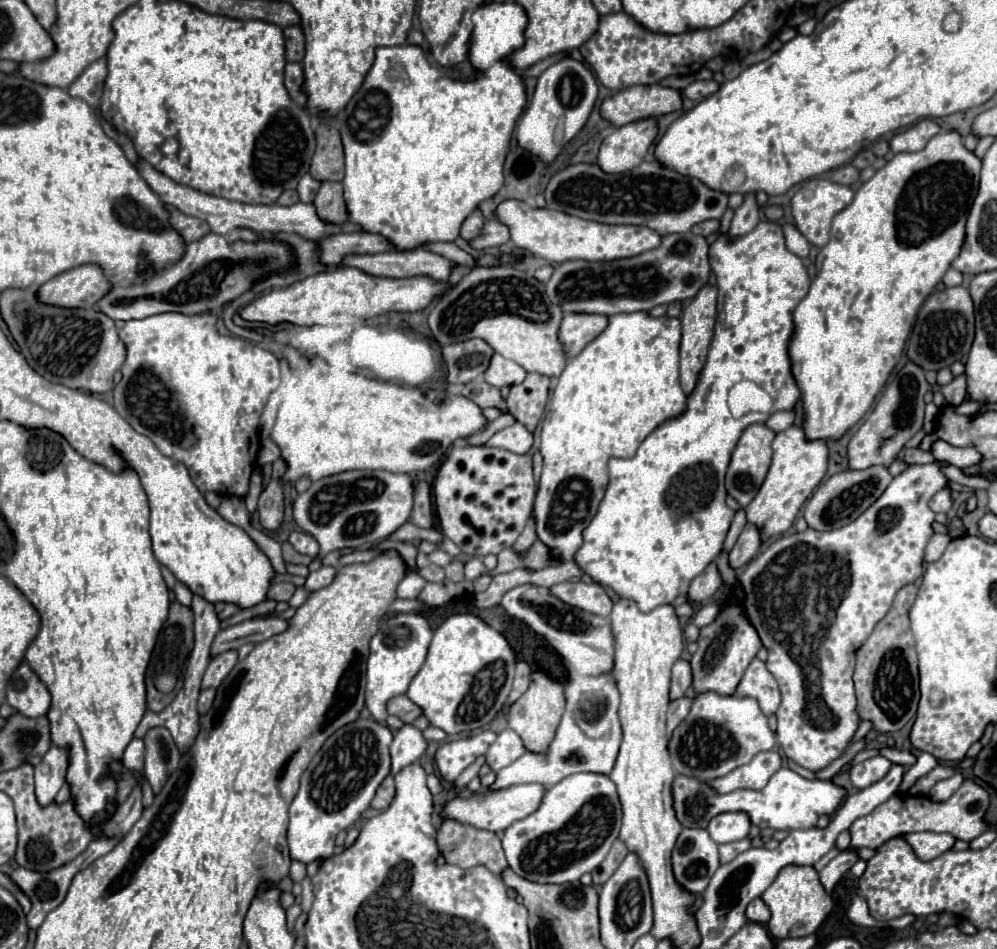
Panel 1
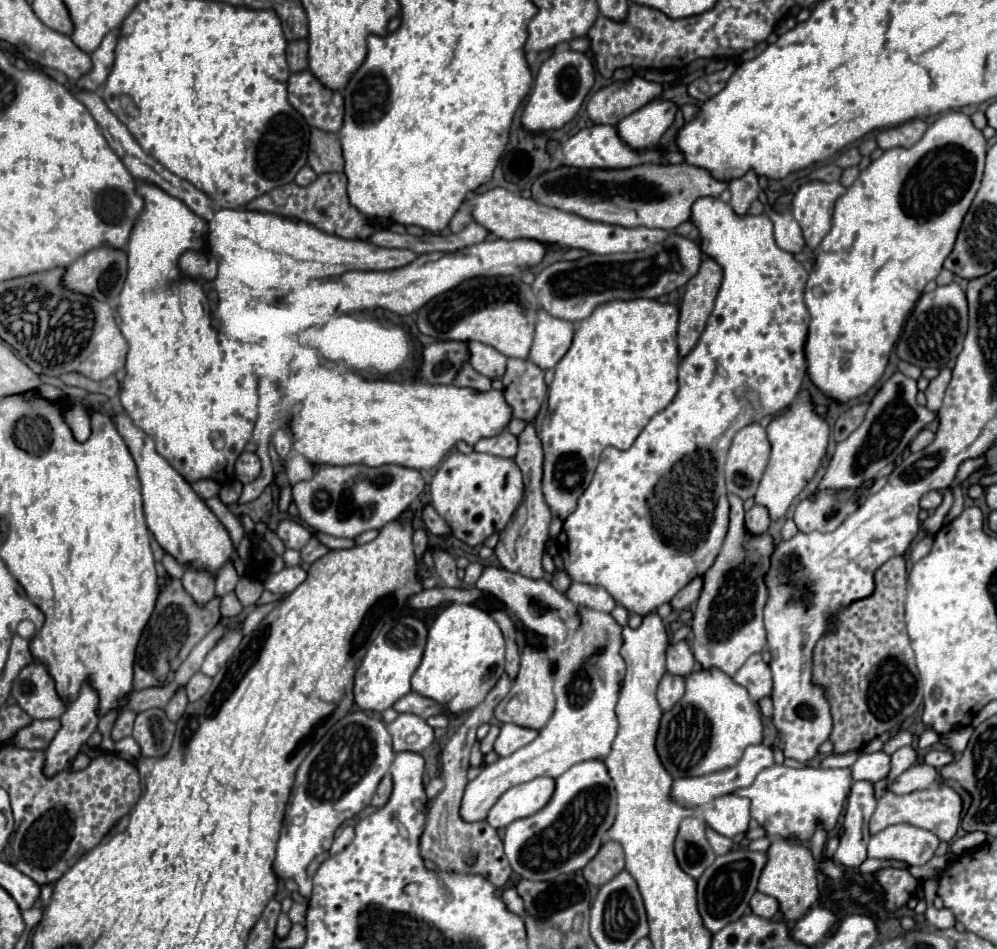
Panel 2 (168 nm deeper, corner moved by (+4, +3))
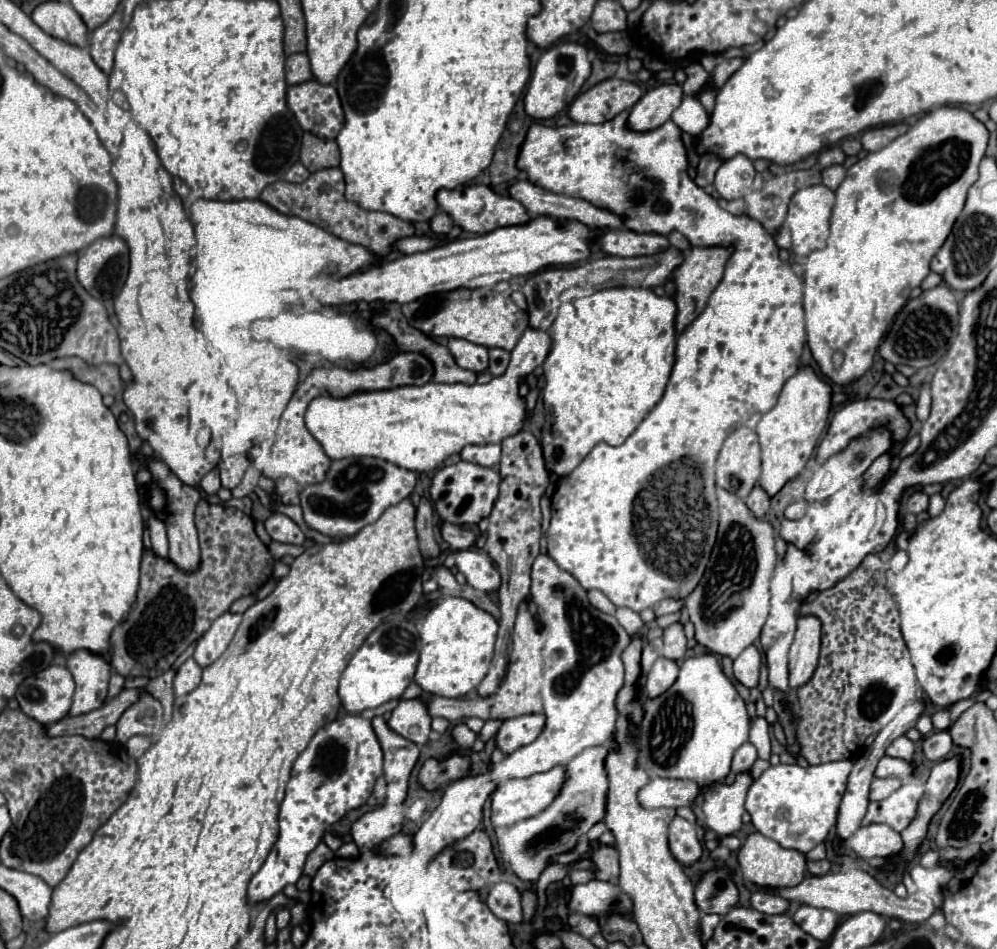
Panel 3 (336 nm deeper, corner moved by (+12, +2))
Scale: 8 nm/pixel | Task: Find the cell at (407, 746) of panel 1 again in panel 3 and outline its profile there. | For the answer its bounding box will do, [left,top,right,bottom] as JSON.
[387,697,431,745]

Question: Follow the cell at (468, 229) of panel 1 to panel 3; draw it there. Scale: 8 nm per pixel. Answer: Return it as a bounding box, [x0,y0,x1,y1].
[429,211,453,235]

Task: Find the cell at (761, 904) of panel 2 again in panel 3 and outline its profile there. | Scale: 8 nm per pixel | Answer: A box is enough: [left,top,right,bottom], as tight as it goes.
[751,893,789,913]

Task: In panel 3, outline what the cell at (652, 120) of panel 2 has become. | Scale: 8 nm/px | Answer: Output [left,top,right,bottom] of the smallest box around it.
[629,83,683,131]

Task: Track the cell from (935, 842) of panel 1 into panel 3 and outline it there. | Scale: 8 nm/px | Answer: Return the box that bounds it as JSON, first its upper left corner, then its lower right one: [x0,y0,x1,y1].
[847,825,903,859]

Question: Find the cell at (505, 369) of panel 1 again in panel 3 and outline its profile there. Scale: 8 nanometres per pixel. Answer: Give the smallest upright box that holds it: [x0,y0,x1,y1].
[447,337,489,373]

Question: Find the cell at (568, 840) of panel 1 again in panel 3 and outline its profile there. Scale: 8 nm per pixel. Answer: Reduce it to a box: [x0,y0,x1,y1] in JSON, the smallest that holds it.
[503,745,609,883]

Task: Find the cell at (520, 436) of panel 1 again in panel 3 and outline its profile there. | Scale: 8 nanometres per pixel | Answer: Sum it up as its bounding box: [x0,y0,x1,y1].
[461,443,501,467]

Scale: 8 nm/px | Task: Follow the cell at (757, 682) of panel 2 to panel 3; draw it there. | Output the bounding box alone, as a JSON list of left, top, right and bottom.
[733,645,761,689]

